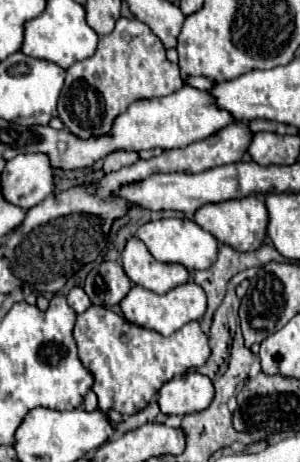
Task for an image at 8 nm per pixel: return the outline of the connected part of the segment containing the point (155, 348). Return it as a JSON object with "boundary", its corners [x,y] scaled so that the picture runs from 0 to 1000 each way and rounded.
{"boundary":[[[317,660],[257,682],[250,738],[270,786],[317,816],[310,846],[330,859],[330,881],[343,890],[383,885],[403,898],[477,890],[530,851],[537,829],[557,829],[577,816],[603,816],[630,799],[670,794],[703,768],[690,721],[670,716],[663,695],[637,695],[577,725],[543,729],[503,712],[430,699],[357,665]]]}

